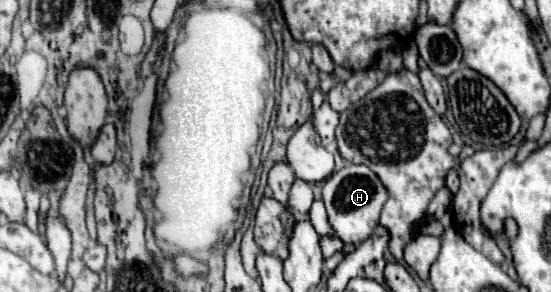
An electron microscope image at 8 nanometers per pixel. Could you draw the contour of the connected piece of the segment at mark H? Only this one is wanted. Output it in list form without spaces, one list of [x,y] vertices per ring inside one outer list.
[[[347,164],[335,174],[331,174],[323,184],[323,202],[329,214],[329,224],[335,230],[335,236],[347,244],[361,244],[367,240],[373,230],[379,226],[379,214],[389,198],[379,176],[365,164]]]

